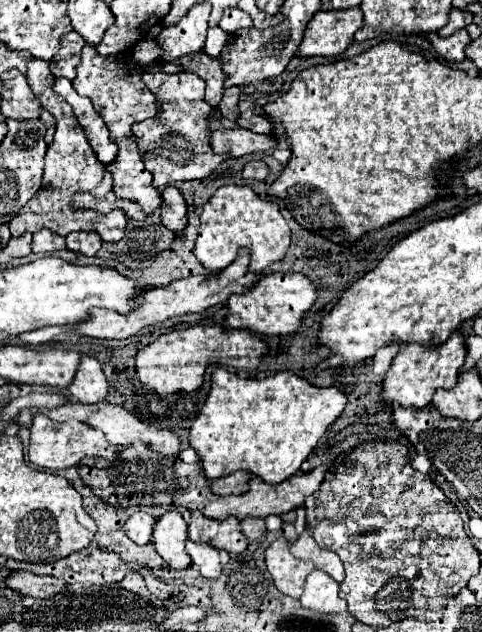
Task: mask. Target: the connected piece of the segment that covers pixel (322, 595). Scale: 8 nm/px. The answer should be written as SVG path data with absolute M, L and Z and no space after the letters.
M313 570L307 576L301 604L309 608L317 608L321 612L345 612L347 604L343 598L339 598L339 584L325 572Z

